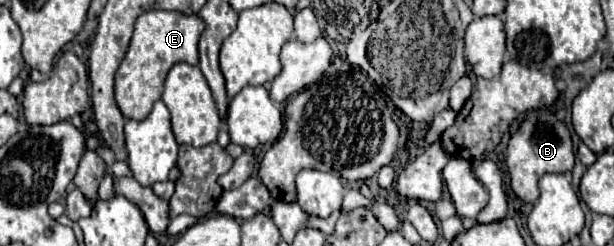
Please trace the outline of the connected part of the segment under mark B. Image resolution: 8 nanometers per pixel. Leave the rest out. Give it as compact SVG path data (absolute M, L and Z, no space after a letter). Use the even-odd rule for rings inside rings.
M551 109L529 111L523 117L517 133L511 135L509 139L505 161L511 177L511 189L521 201L533 203L539 197L537 181L539 177L543 177L543 173L567 173L573 169L575 155L573 155L571 133L565 127L565 123L553 115Z

